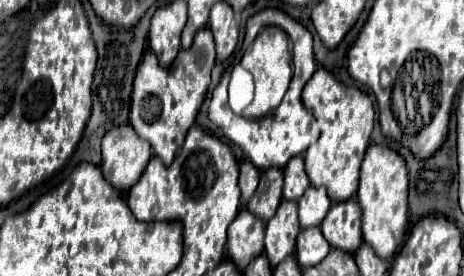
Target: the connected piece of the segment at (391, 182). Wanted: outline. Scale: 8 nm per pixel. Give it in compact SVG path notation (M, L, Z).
M370 144L360 170L360 188L356 198L362 208L362 236L380 258L390 258L396 254L404 242L408 226L408 170L404 158L384 146Z

